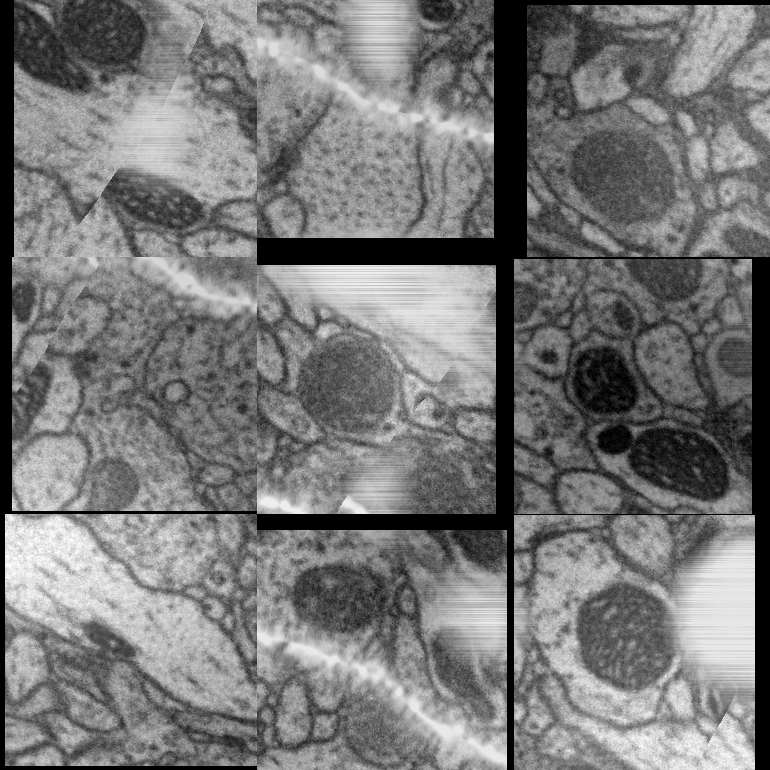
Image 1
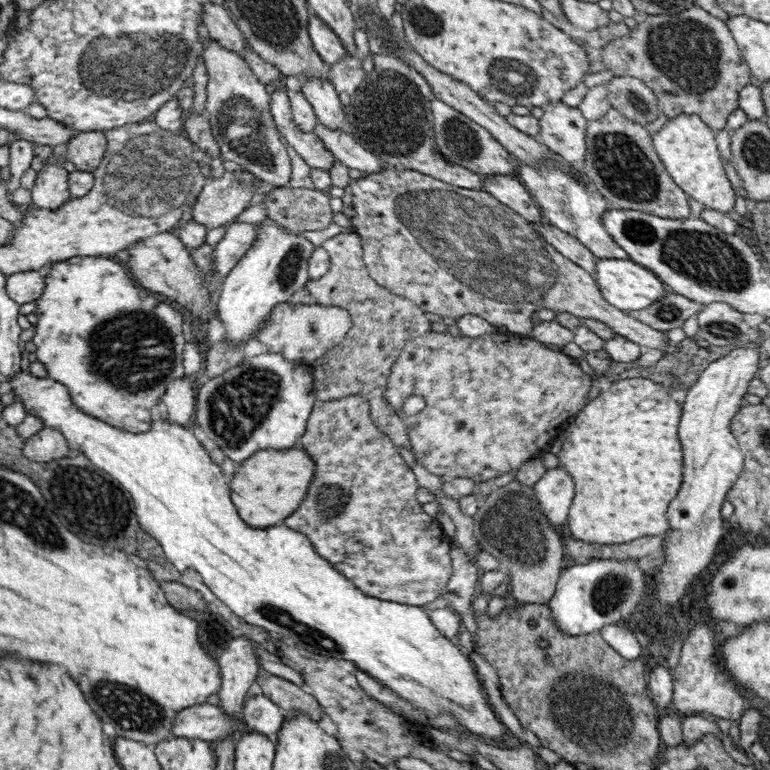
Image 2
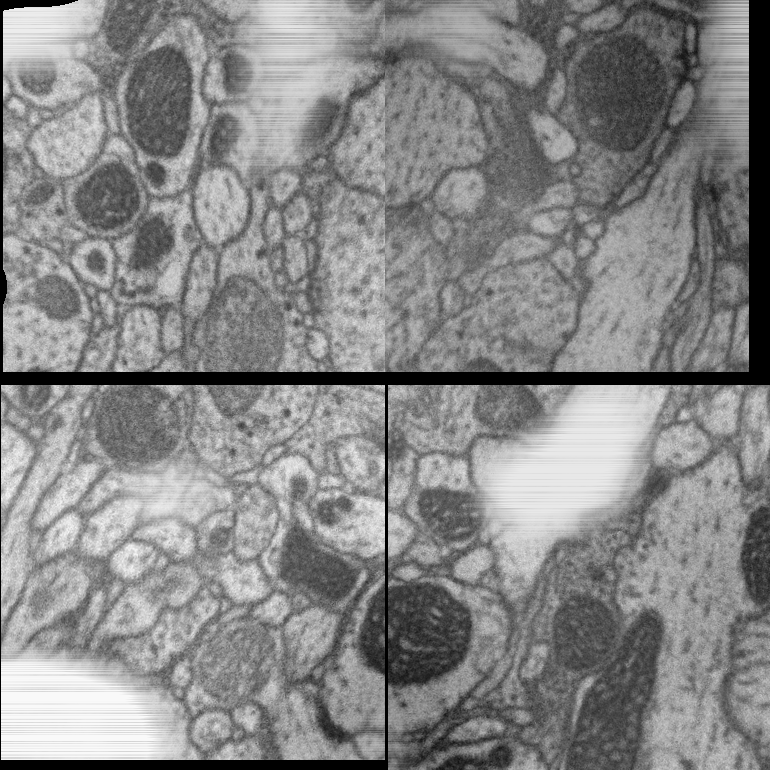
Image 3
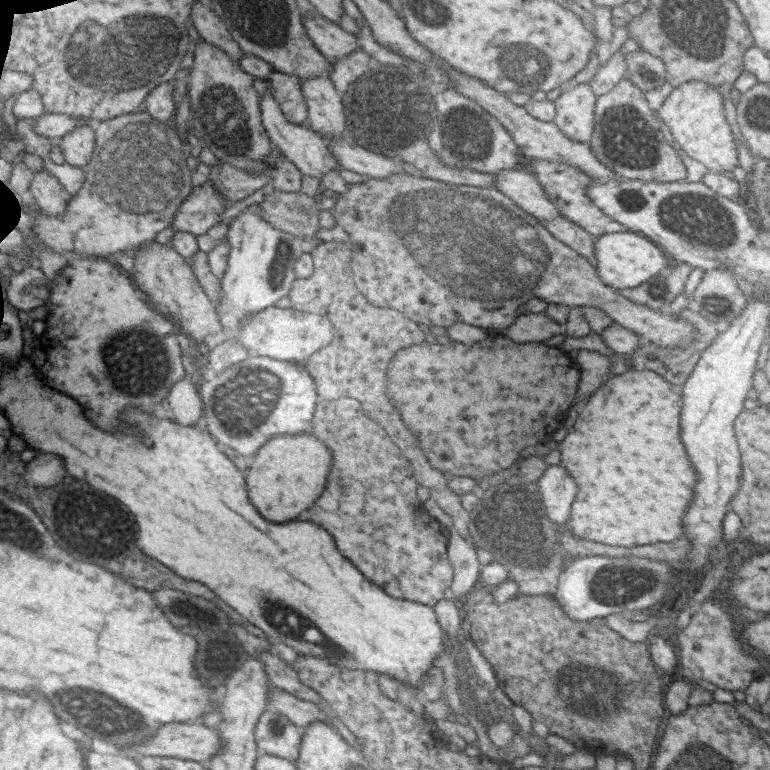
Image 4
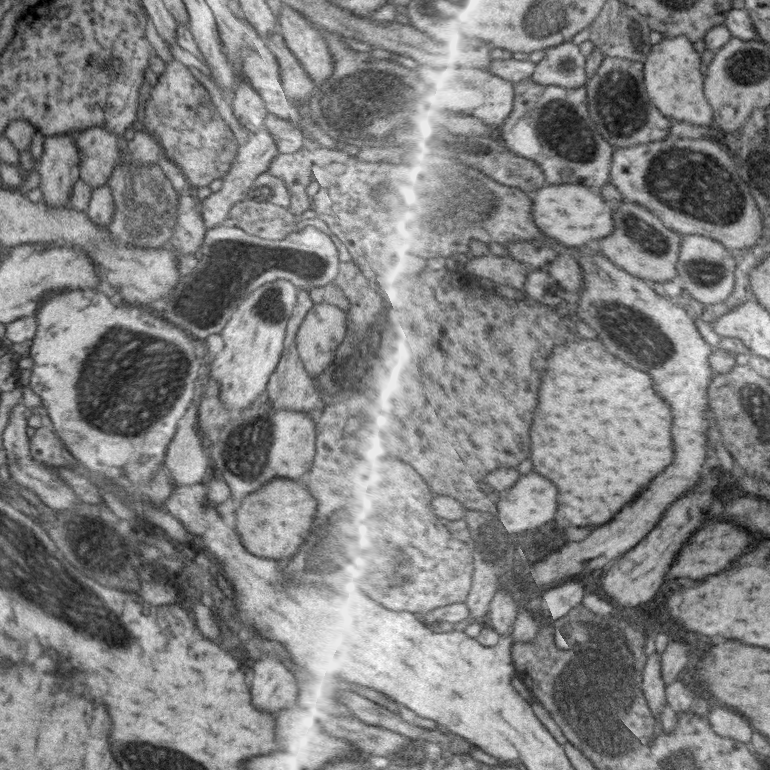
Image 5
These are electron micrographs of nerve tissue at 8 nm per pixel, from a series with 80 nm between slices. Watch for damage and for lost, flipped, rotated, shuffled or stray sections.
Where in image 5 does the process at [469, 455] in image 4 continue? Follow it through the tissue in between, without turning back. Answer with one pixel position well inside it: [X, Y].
[445, 368]

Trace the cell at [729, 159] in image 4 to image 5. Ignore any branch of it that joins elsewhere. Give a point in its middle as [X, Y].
[671, 69]

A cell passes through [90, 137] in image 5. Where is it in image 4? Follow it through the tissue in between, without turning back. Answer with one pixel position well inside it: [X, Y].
[76, 147]

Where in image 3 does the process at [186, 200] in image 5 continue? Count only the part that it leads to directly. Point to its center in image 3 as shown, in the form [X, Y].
[277, 609]

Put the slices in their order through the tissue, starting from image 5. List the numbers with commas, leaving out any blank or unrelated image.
5, 3, 1, 2, 4

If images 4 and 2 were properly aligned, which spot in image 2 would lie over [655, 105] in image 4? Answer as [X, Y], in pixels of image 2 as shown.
[653, 135]

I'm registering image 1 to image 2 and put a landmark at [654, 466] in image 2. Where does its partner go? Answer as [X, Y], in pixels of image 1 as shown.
[397, 188]

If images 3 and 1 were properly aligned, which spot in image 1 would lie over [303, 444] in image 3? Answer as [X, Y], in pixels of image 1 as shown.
[111, 261]

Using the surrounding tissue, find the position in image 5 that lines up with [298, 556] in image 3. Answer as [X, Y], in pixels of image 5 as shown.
[240, 262]

